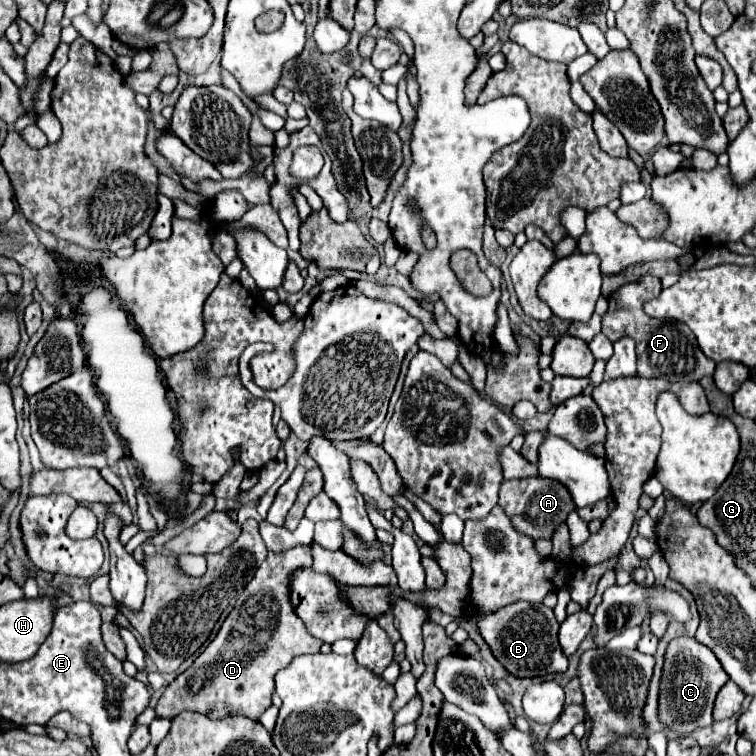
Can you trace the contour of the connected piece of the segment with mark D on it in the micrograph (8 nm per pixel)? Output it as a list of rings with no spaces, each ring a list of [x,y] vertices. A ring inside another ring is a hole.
[[[298,545],[282,555],[268,553],[268,559],[256,569],[212,643],[184,673],[164,687],[156,703],[156,715],[172,719],[190,709],[206,713],[208,717],[242,713],[250,719],[258,719],[272,705],[274,675],[288,667],[294,657],[316,653],[322,647],[320,639],[308,635],[288,603],[288,571],[292,571],[292,567],[312,564],[313,557],[307,545]]]

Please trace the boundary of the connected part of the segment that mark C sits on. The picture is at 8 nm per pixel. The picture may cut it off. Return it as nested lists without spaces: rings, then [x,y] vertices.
[[[678,637],[670,641],[660,683],[660,721],[678,735],[690,735],[696,727],[710,725],[714,721],[714,699],[728,679],[730,677],[722,669],[714,651],[694,637]]]

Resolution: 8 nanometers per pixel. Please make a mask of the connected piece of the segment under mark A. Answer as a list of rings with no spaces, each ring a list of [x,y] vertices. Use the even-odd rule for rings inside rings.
[[[526,477],[504,481],[500,487],[500,507],[510,517],[516,531],[528,535],[530,539],[552,539],[556,527],[568,519],[568,515],[576,509],[572,503],[570,491],[552,479],[544,477]]]

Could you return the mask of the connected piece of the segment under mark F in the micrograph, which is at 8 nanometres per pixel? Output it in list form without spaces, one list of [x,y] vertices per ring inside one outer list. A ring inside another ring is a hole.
[[[642,275],[640,279],[616,289],[608,297],[610,307],[602,317],[602,333],[610,341],[618,341],[622,335],[628,335],[636,341],[640,377],[662,377],[668,381],[700,381],[702,377],[712,375],[716,363],[700,351],[696,337],[688,325],[656,319],[644,313],[644,303],[652,297],[658,297],[660,291],[660,279],[652,275]]]

